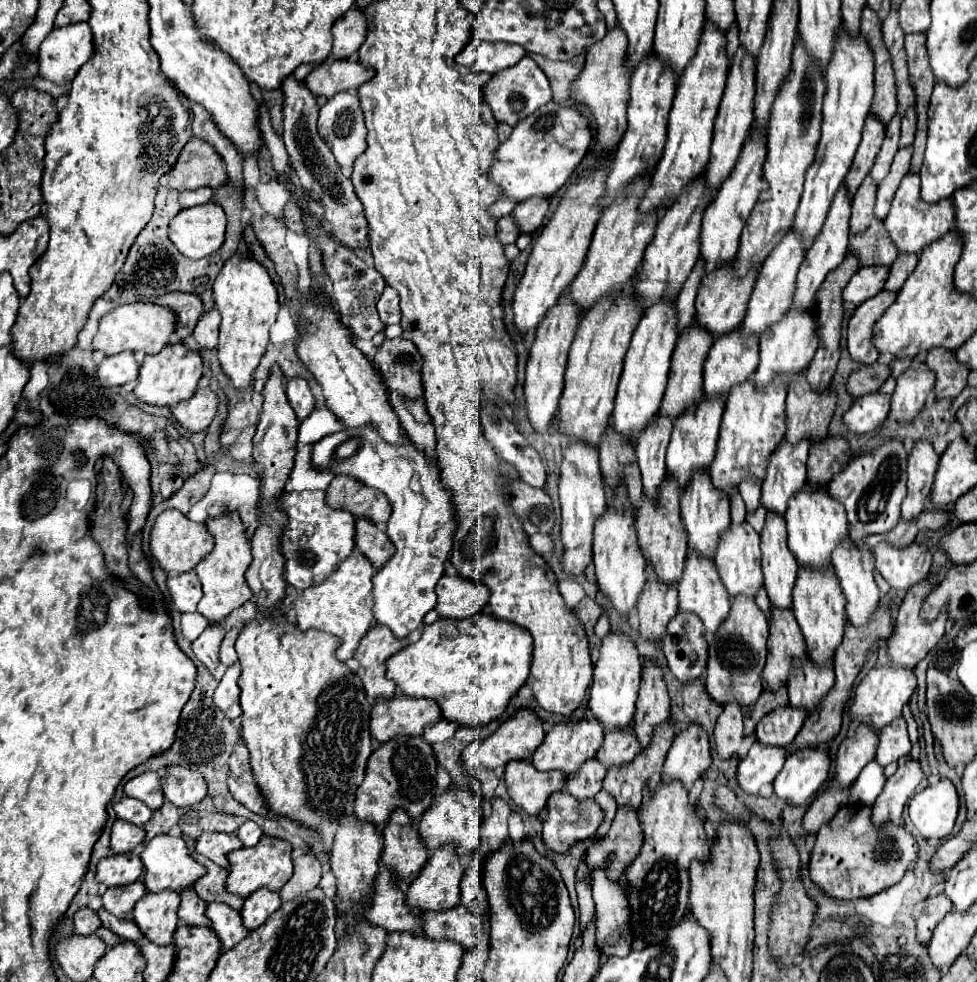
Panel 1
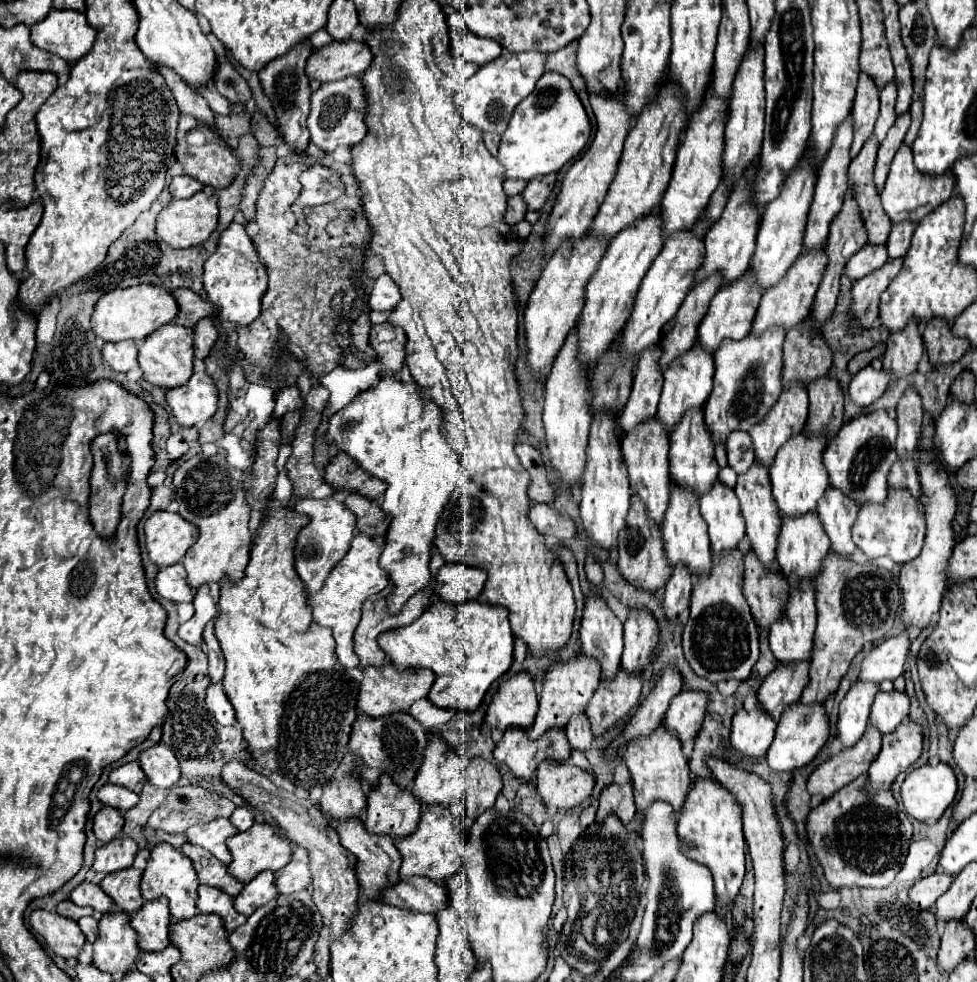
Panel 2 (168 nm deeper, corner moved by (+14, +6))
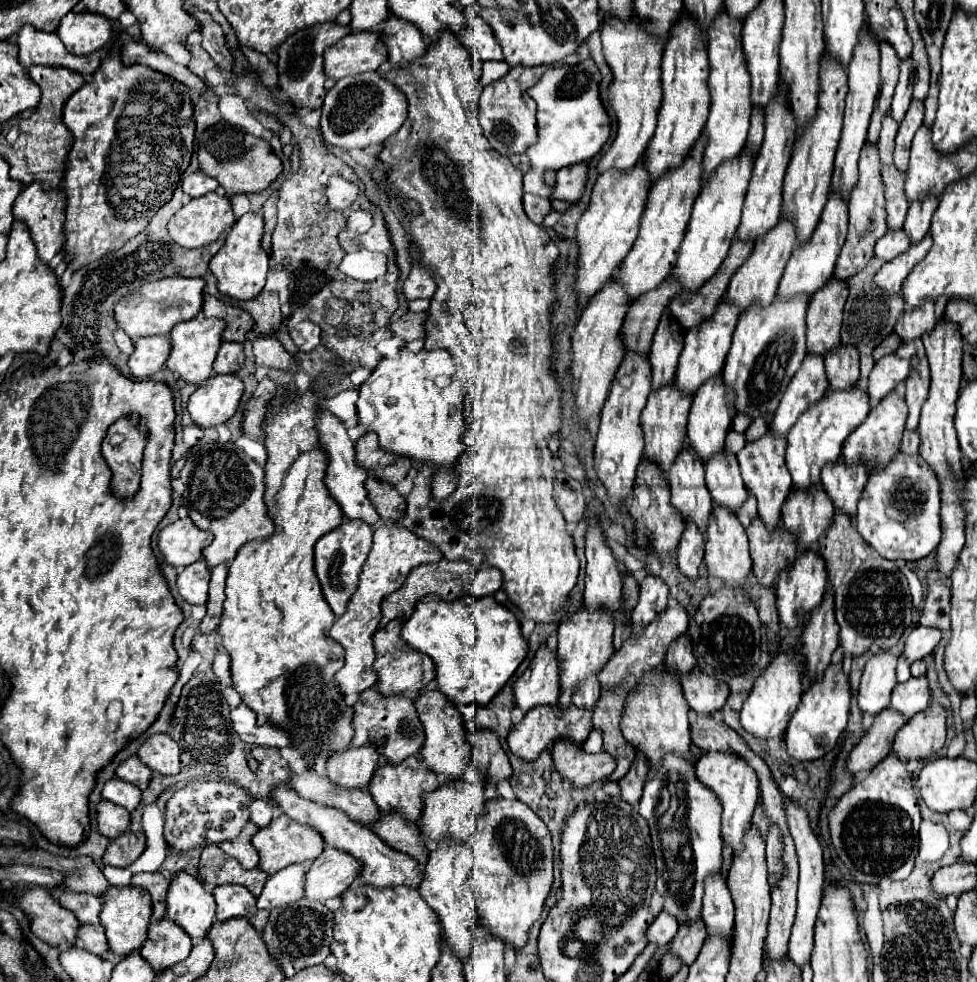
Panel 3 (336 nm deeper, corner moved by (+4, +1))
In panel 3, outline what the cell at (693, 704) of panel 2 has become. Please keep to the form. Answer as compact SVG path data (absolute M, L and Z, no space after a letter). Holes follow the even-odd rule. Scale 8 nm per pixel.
M692 670L692 674L680 678L680 684L684 690L684 698L696 714L712 714L720 710L730 692L726 682L720 682L702 670Z

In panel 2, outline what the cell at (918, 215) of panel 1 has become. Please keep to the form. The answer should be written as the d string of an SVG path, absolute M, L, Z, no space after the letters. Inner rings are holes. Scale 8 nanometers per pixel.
M902 145L898 149L898 153L894 155L888 179L886 179L886 187L880 193L882 197L882 207L886 211L886 215L890 217L892 223L902 223L902 221L922 221L928 213L932 213L936 207L940 207L944 201L948 201L954 195L954 177L948 171L944 177L926 177L922 175L914 163L912 163L912 151L910 147Z

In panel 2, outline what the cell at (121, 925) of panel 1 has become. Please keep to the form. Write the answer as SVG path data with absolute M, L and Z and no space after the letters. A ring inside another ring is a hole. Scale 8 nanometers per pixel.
M84 881L80 883L72 895L70 895L70 901L74 901L76 905L88 905L96 911L96 915L106 915L106 913L114 913L114 901L94 883L90 881Z

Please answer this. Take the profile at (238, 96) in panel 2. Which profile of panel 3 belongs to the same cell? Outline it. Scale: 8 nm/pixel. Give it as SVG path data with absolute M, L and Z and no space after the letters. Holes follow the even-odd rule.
M194 6L188 8L188 14L196 18L198 26L200 26L200 34L202 34L202 48L214 58L214 62L222 68L222 70L232 70L234 62L232 62L232 54L228 52L226 44L224 44L224 32L220 28L218 22L212 20L212 16L204 10L198 10Z

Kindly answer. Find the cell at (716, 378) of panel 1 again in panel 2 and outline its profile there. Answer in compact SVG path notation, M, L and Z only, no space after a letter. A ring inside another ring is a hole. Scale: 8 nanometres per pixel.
M746 273L744 277L734 281L734 285L726 285L714 295L714 299L710 301L710 309L698 327L698 345L706 353L714 353L726 339L742 341L750 333L750 325L762 297L762 293L758 291L760 289L754 285L754 279L750 277L750 273Z

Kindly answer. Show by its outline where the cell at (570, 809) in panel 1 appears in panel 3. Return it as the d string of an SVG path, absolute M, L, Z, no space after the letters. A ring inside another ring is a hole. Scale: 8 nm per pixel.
M556 742L552 748L552 758L556 770L574 786L588 786L594 780L608 778L616 768L612 754L604 750L588 754L584 748L572 746L572 742Z

